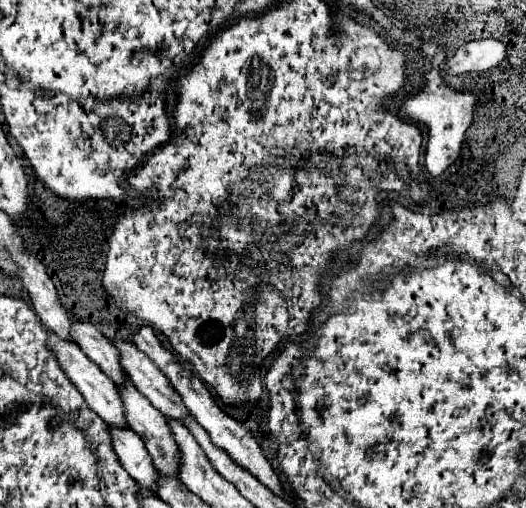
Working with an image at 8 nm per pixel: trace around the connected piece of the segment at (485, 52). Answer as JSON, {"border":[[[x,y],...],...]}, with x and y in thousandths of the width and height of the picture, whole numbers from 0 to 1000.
{"border":[[[905,77],[890,81],[867,96],[867,104],[848,120],[844,136],[852,148],[878,148],[878,144],[916,144],[932,132],[943,132],[954,116],[962,93],[954,81],[943,77]]]}

